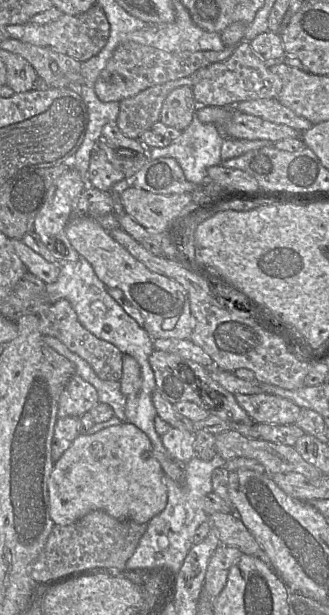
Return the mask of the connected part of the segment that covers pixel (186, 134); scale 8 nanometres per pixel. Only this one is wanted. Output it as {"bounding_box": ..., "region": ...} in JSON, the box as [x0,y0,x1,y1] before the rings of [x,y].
{"bounding_box":[148,112,225,184],"region":[[[195,112],[190,125],[177,139],[167,147],[148,149],[148,156],[152,160],[175,159],[189,182],[201,184],[207,178],[207,169],[222,163],[221,147],[225,138],[220,128],[202,123]]]}

